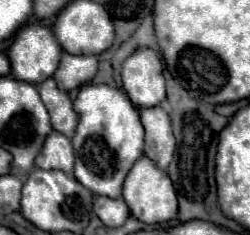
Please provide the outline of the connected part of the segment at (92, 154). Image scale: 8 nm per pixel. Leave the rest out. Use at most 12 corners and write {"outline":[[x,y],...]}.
{"outline":[[121,87],[75,99],[75,179],[121,197],[143,155],[139,109]]}

